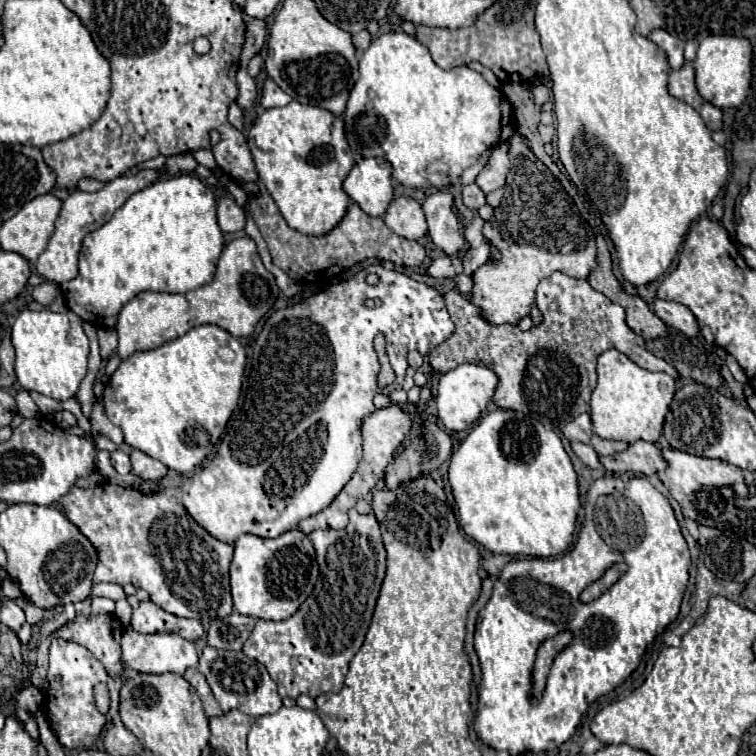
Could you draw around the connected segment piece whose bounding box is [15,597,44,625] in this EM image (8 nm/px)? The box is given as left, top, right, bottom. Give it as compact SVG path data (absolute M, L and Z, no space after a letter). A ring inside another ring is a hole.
M19 597L19 599L15 599L17 603L19 603L19 607L23 607L23 611L25 611L25 615L27 615L27 623L30 625L37 625L41 619L43 619L44 610L35 607L31 601L25 601L25 597Z

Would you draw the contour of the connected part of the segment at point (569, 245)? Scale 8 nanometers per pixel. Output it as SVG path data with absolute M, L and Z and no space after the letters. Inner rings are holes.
M515 133L511 139L511 169L505 195L493 217L485 221L483 235L497 247L499 259L489 259L473 273L469 301L481 311L487 323L517 323L535 301L535 287L543 277L561 271L569 277L585 279L595 267L595 233L579 215L573 199L551 175L551 171L521 143Z

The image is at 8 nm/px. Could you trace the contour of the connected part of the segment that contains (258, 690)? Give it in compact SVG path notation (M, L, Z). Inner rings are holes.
M205 647L201 653L201 659L199 659L199 671L205 675L207 683L211 685L211 691L223 711L239 709L247 715L259 717L259 715L275 713L283 705L281 697L277 693L277 683L271 679L265 665L257 663L255 659L249 659L241 651L219 651L213 647Z

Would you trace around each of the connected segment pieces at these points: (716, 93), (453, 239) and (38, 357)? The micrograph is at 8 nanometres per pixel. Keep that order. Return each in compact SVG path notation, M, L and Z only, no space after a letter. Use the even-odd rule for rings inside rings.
M709 35L701 41L693 67L697 91L705 101L719 109L739 107L751 87L751 43L741 37Z
M445 191L429 195L423 203L423 213L429 225L427 235L431 237L431 241L449 257L463 259L467 243L459 231L459 221L453 213L453 197Z
M23 309L11 329L11 343L15 347L15 375L25 391L37 391L41 395L65 401L73 397L79 383L87 375L89 339L83 331L83 321L73 311L51 313Z

